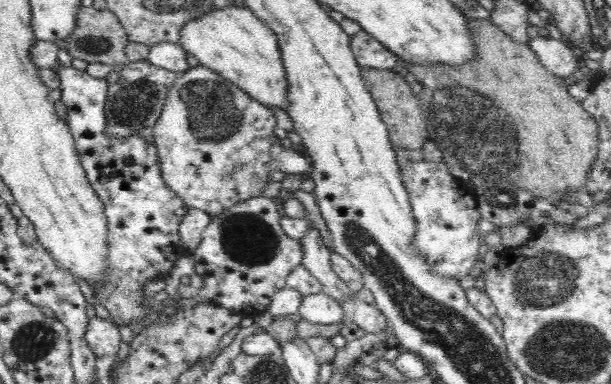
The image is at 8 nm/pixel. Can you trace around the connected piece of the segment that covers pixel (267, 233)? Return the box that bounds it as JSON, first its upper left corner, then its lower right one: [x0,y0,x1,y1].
[180,195,303,322]

